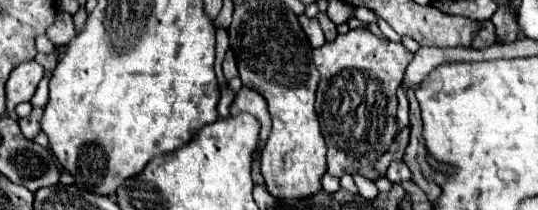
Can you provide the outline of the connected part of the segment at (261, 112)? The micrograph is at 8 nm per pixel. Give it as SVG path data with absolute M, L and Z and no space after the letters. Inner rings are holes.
M241 86L241 90L237 92L231 104L231 114L239 114L239 112L249 112L261 122L261 138L259 138L259 148L261 148L267 142L267 136L271 132L271 116L269 116L265 98L259 92L247 86Z

